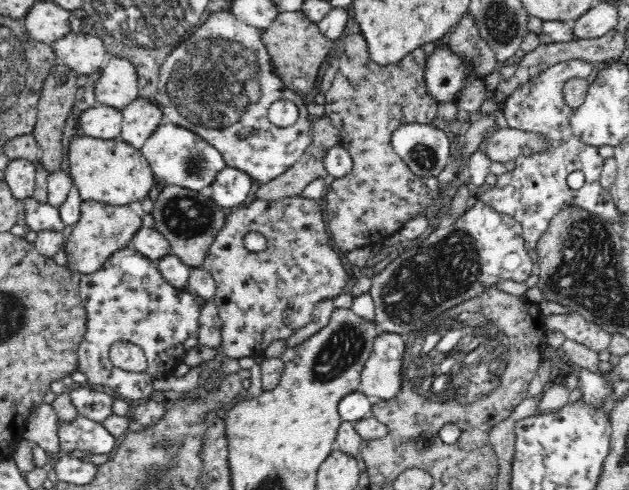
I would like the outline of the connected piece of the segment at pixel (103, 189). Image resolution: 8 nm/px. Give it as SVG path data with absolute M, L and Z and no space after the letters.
M78 133L69 141L68 176L83 201L99 201L107 205L128 205L141 202L153 185L153 172L139 149L125 144L120 138L99 140Z

